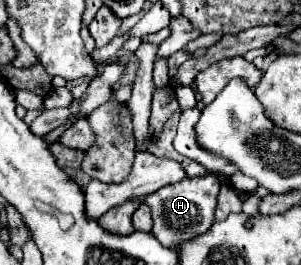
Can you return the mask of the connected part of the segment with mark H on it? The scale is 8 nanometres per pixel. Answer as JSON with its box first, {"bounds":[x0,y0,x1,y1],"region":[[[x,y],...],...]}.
{"bounds":[146,176,218,248],"region":[[[202,176],[202,178],[184,178],[176,184],[168,184],[158,192],[146,198],[146,204],[152,210],[154,228],[152,234],[158,242],[166,248],[176,248],[178,244],[192,240],[198,234],[204,234],[214,222],[214,208],[218,196],[218,178],[216,176]]]}

